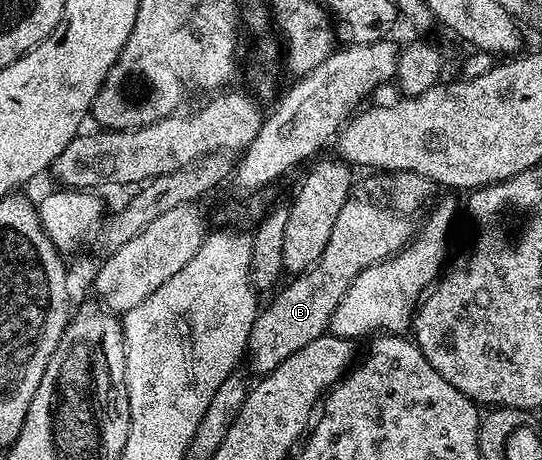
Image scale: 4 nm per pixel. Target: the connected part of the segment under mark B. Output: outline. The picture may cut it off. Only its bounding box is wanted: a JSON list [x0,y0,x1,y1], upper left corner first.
[248,196,410,374]

